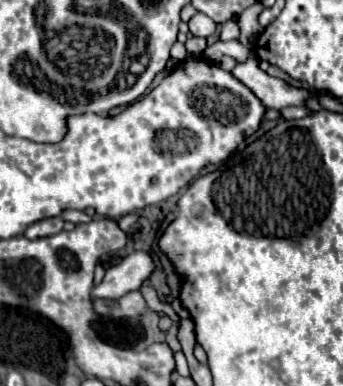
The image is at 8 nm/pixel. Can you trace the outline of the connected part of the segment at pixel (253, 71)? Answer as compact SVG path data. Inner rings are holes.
M250 52L248 62L238 64L232 70L232 74L242 84L246 84L266 108L280 110L286 106L306 106L306 102L314 98L314 94L308 88L292 86L286 80L272 78L264 70L260 70L254 52Z

